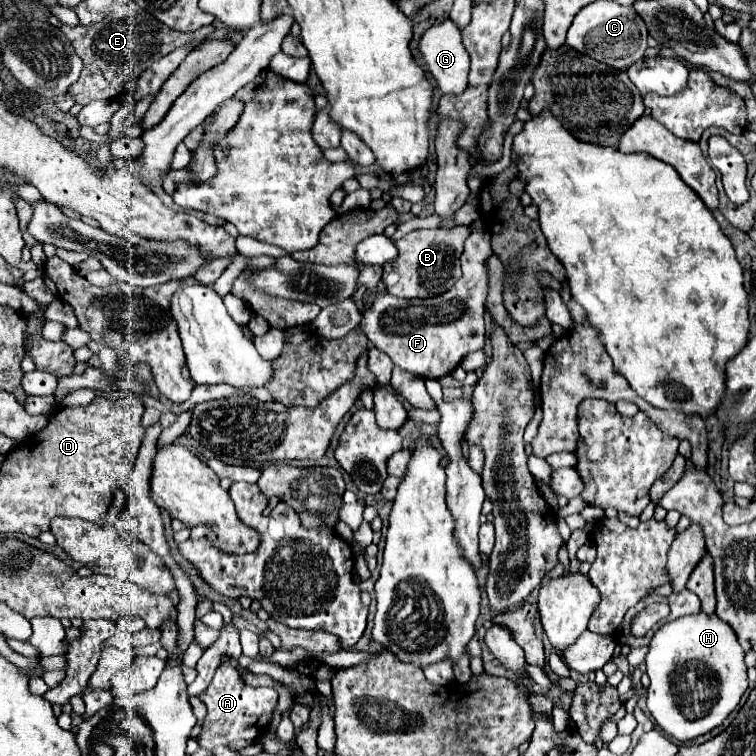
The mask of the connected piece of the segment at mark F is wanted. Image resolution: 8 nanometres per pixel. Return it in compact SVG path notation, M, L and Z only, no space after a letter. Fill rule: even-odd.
M487 229L473 231L465 241L461 255L463 275L443 295L431 299L399 299L389 293L379 295L375 303L363 313L361 329L373 347L385 351L395 365L415 373L423 379L439 379L449 375L467 353L477 351L485 343L485 297L487 275L485 259L491 255L491 237Z

